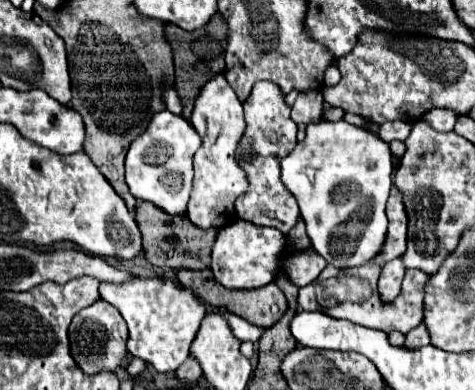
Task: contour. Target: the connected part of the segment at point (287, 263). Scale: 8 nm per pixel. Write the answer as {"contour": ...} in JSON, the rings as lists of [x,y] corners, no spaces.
{"contour":[[[290,244],[284,246],[274,276],[286,276],[294,286],[302,288],[312,284],[318,274],[328,266],[316,250],[294,250]]]}

